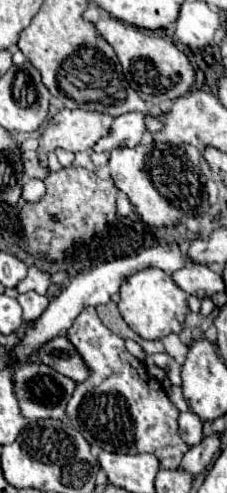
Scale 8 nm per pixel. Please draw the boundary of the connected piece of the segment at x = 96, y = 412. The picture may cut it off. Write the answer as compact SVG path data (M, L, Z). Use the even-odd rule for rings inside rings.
M93 306L85 308L75 318L67 336L91 370L91 378L77 384L67 404L67 416L73 428L79 430L87 442L101 446L105 452L151 452L159 458L163 468L177 468L189 446L179 436L179 410L169 400L161 382L151 378L145 364L125 350L123 338L103 326Z

